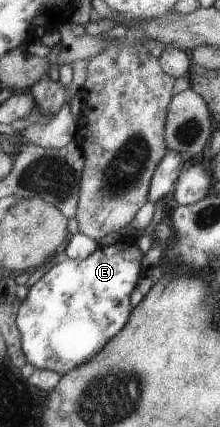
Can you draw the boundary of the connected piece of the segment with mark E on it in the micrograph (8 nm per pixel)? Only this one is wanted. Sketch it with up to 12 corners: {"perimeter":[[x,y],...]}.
{"perimeter":[[136,239],[65,258],[17,314],[35,369],[90,362],[133,314]]}

